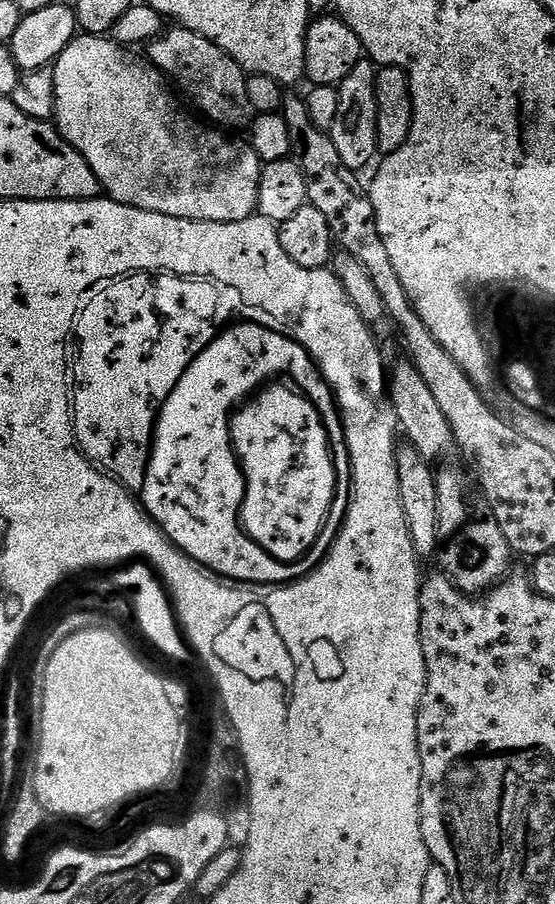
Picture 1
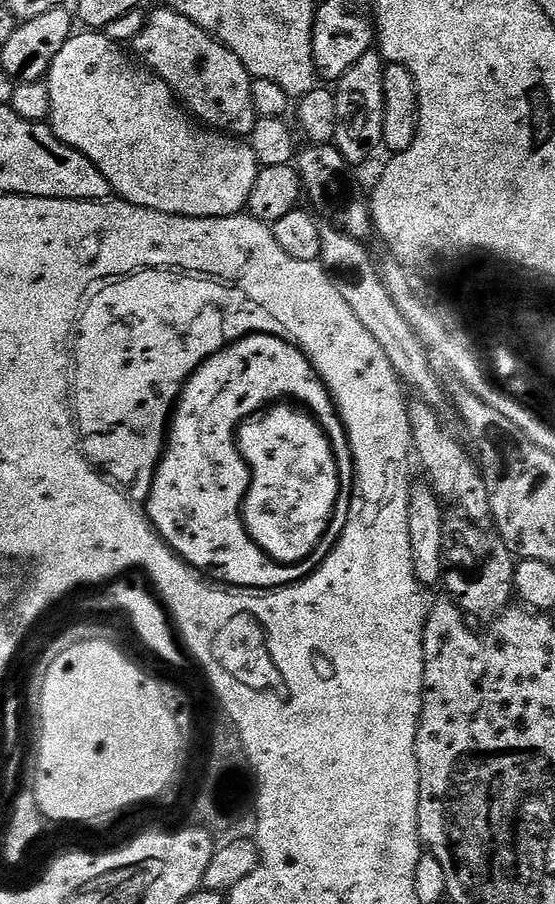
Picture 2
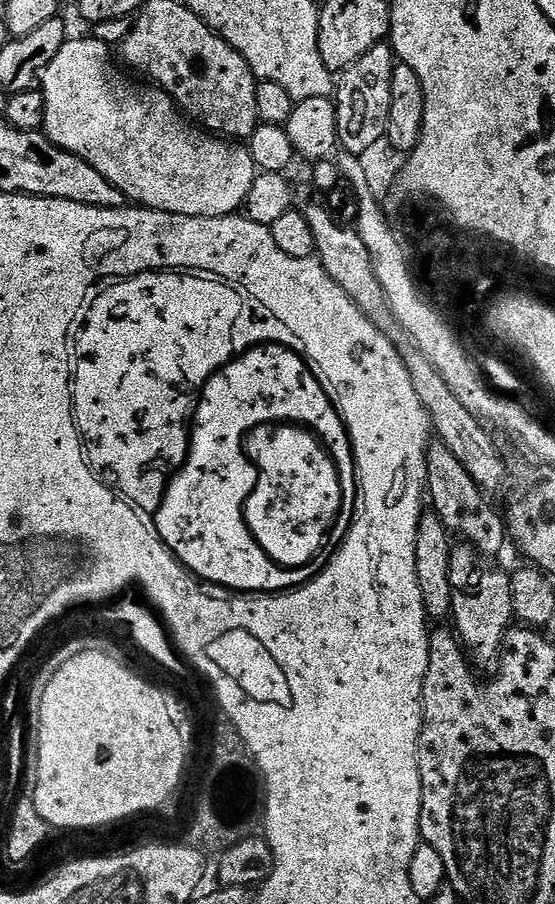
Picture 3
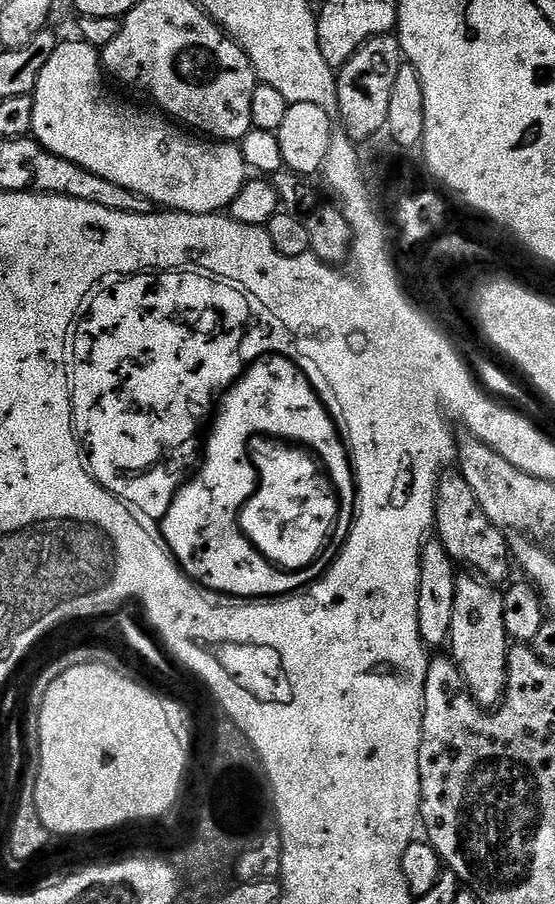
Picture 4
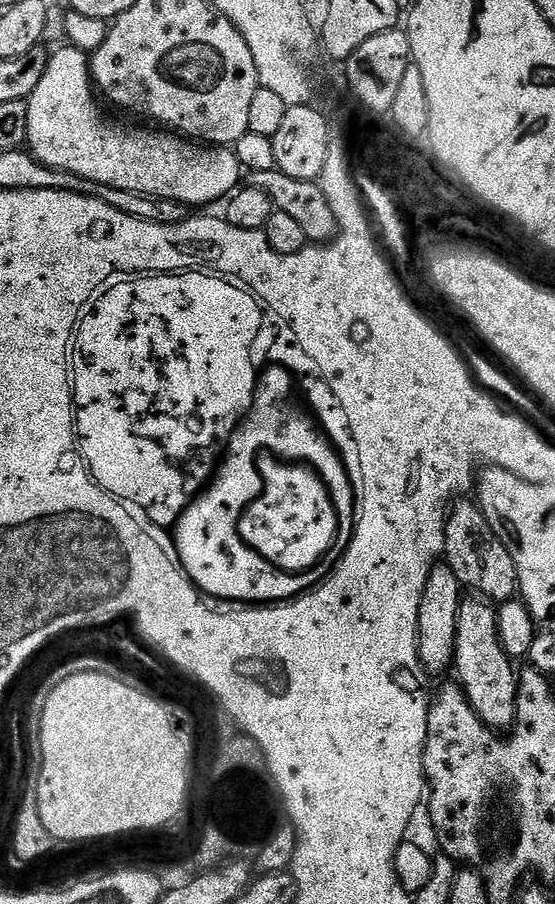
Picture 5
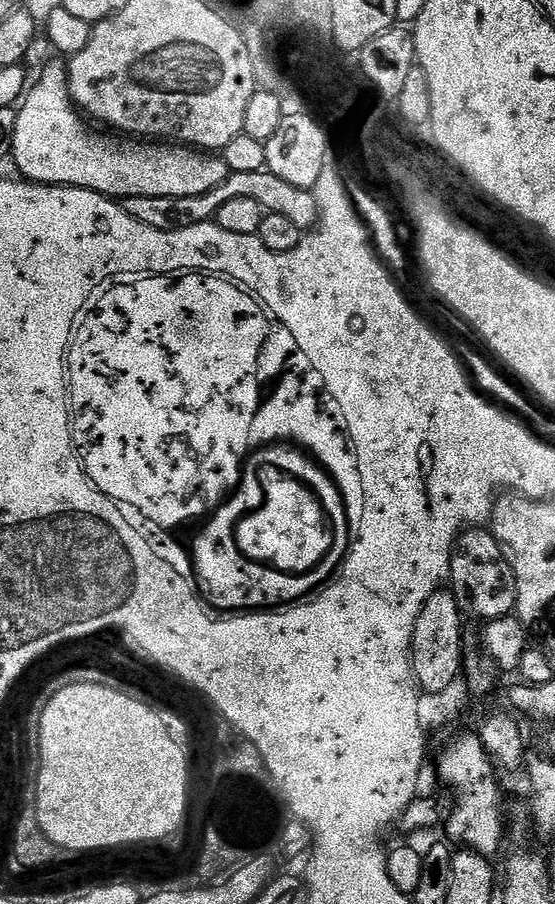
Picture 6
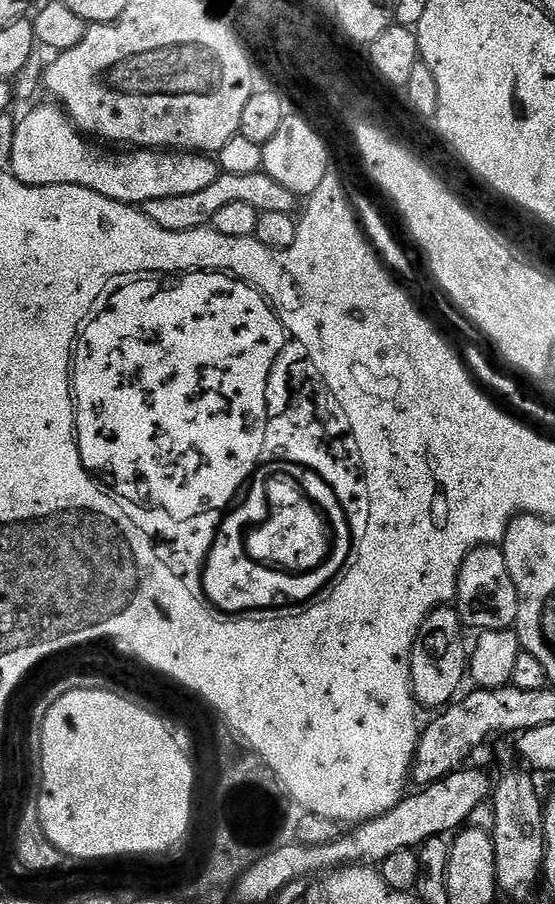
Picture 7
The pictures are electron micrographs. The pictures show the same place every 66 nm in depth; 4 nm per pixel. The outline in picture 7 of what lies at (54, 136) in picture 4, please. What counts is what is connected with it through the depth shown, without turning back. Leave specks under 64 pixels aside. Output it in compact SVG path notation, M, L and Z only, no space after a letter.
M52 102L47 103L41 108L34 109L33 112L26 113L24 117L19 117L14 134L14 154L10 165L10 171L18 178L18 182L35 188L51 184L82 186L123 204L143 206L154 198L194 194L210 186L210 182L214 182L222 174L219 163L211 155L199 152L183 150L112 150L116 152L107 152L104 148L95 148L92 145L95 143L72 123L63 108Z

